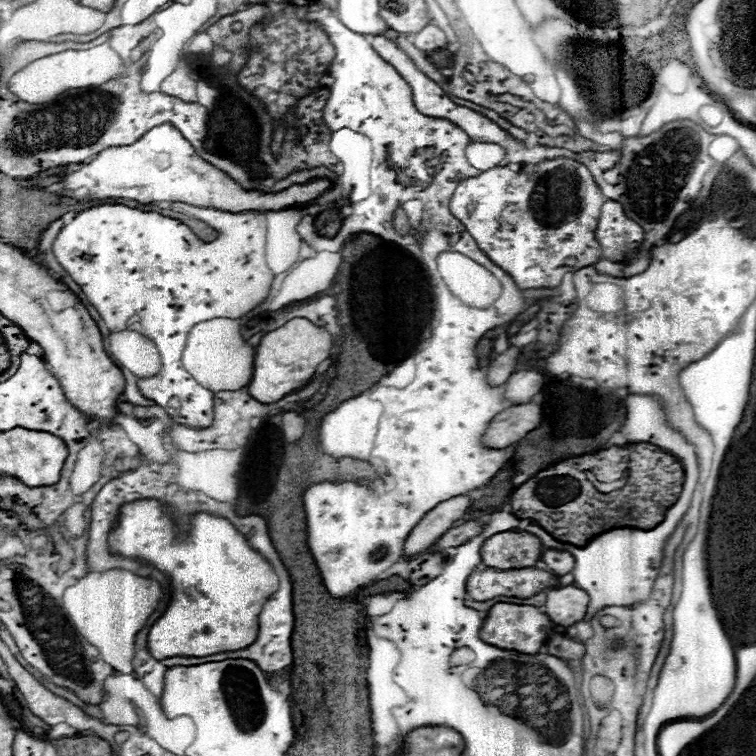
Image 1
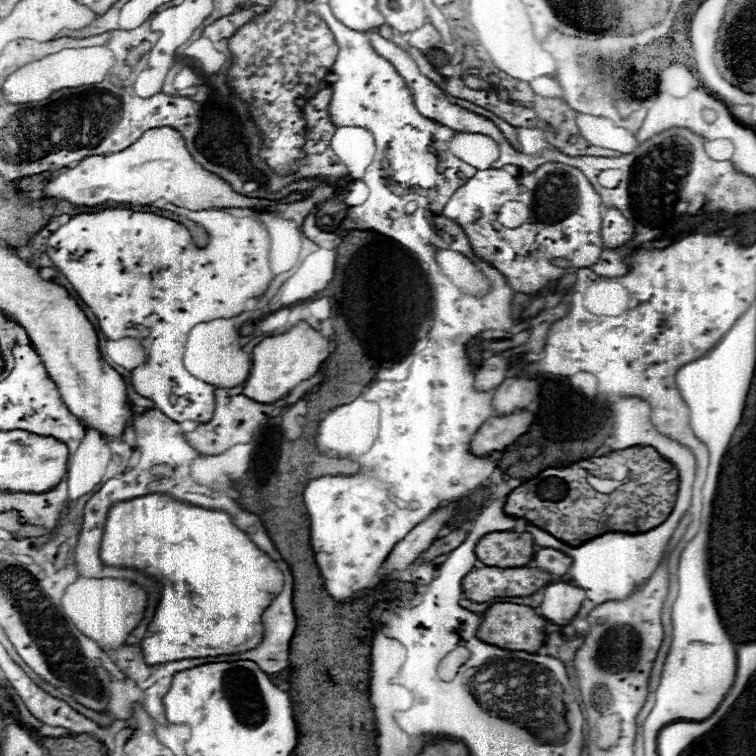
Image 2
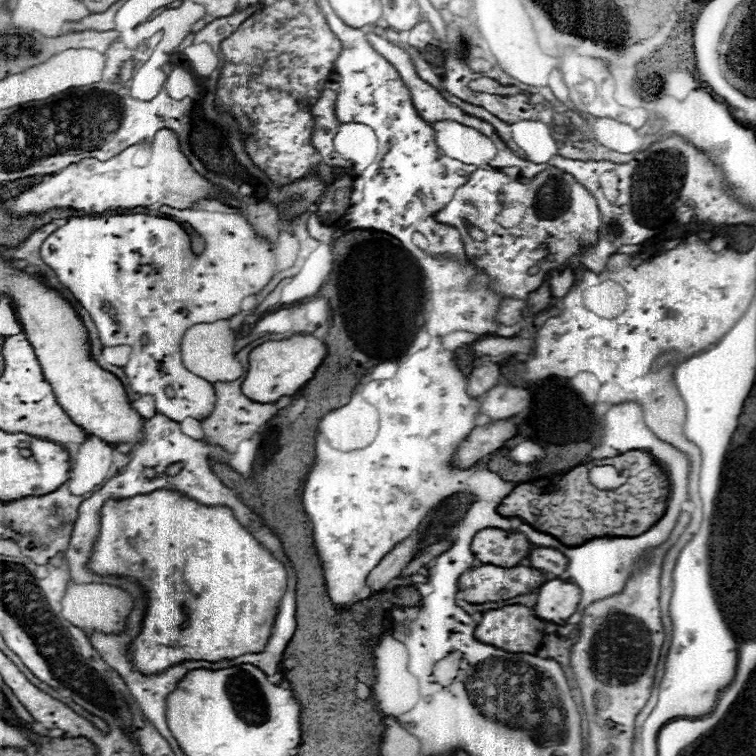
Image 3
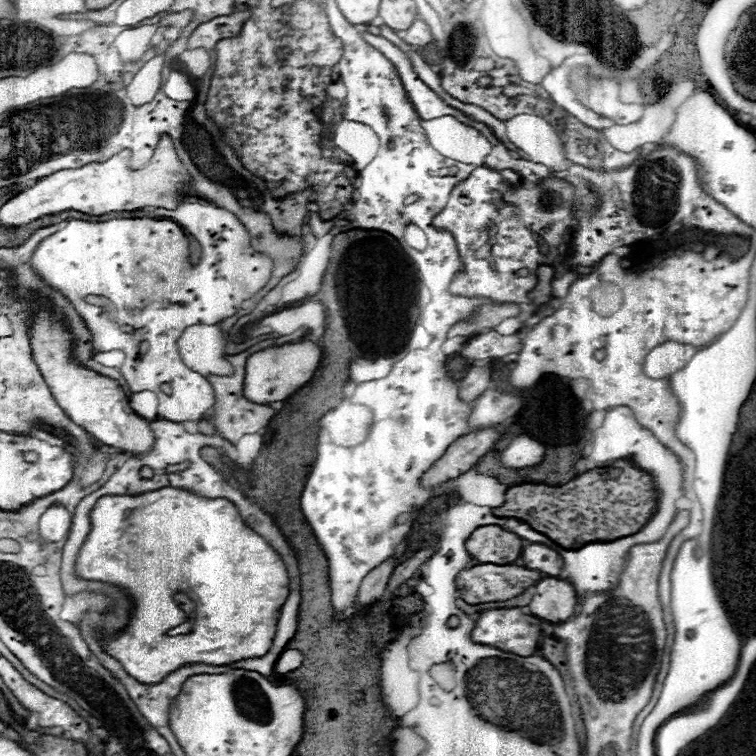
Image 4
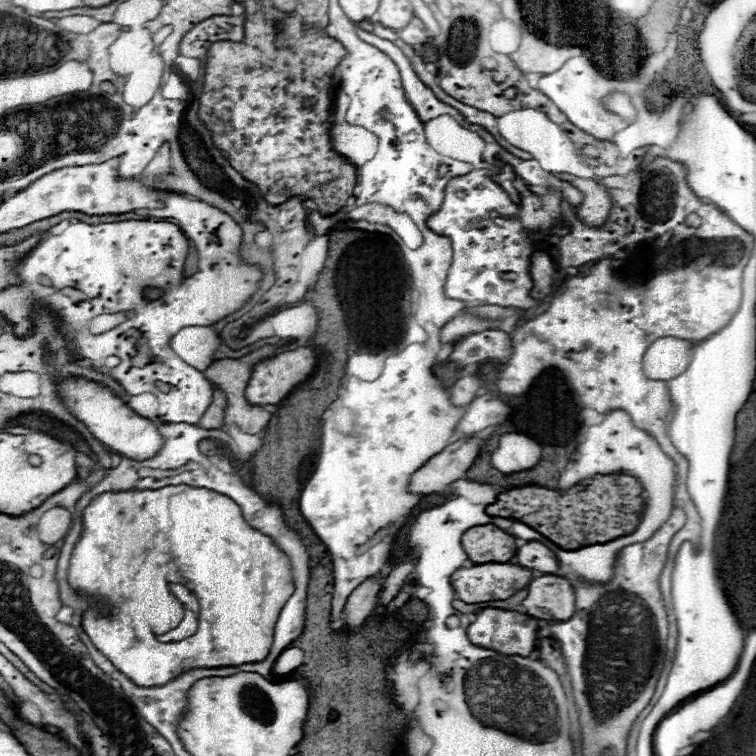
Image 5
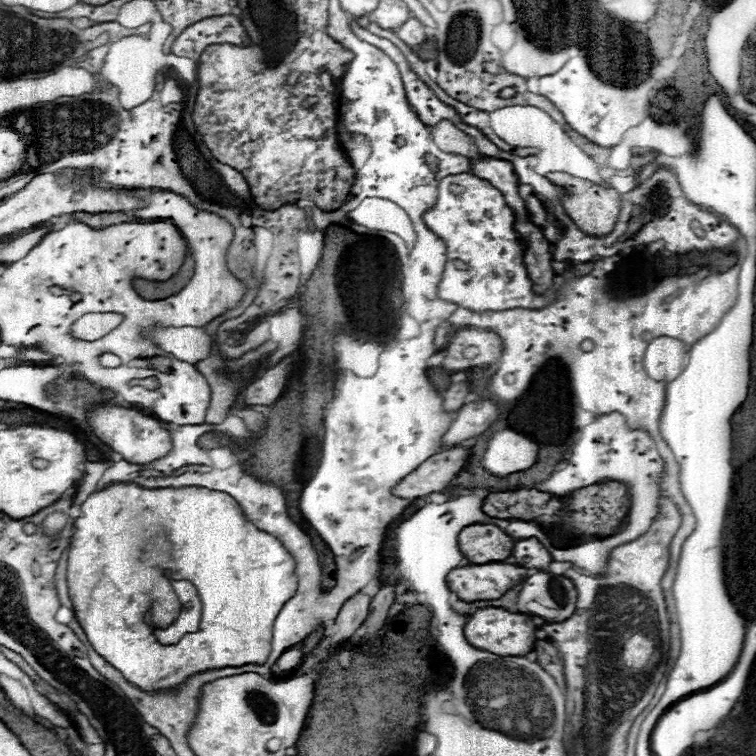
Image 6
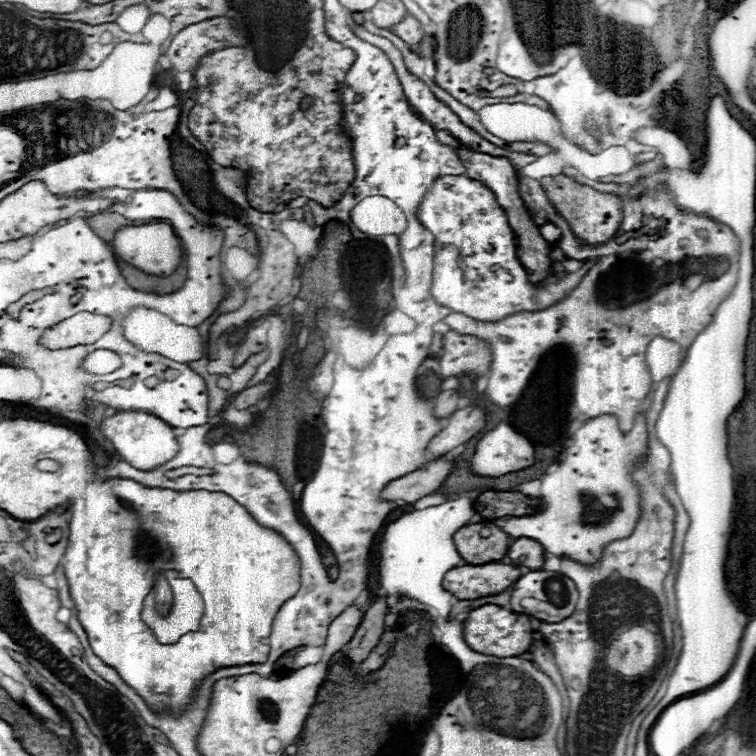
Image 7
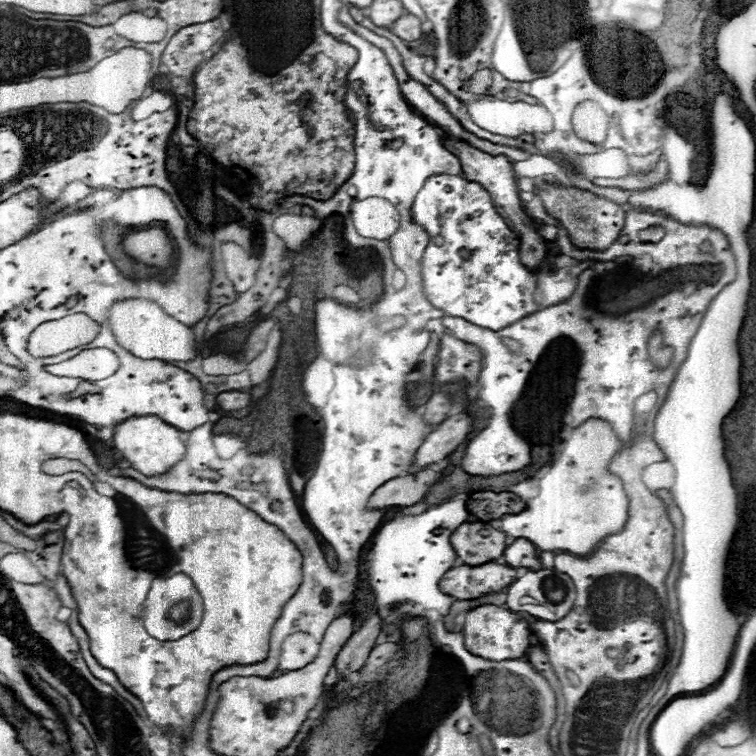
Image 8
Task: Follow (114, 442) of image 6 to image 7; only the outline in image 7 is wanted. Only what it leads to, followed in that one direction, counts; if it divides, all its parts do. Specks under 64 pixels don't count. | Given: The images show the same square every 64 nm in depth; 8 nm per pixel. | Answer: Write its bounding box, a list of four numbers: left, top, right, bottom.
[100,412,180,470]

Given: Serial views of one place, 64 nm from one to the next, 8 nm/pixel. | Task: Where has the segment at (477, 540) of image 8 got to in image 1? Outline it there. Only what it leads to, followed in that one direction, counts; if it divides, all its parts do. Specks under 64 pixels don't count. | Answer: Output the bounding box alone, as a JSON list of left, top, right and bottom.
[480,532,542,568]

